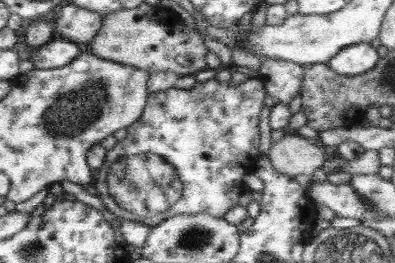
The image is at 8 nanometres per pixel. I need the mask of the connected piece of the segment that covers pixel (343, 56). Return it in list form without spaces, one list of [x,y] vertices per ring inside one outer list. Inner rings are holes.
[[[355,43],[340,49],[328,60],[327,65],[338,75],[354,77],[374,69],[379,59],[378,52],[372,45]]]

